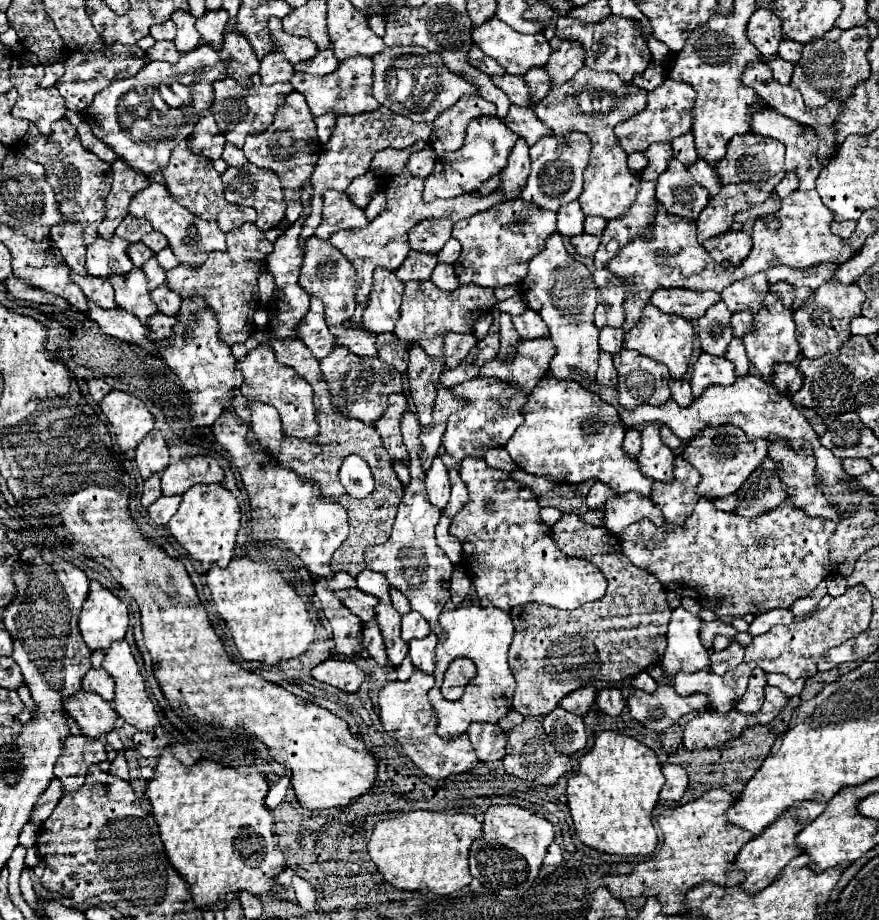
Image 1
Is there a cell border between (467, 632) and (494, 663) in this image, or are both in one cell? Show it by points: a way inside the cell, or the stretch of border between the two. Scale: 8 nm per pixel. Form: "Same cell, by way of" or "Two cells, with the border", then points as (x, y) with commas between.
Same cell, by way of (479, 648)

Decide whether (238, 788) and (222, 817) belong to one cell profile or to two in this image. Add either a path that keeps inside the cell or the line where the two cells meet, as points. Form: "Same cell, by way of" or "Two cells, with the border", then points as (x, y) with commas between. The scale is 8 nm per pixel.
Same cell, by way of (229, 799)

